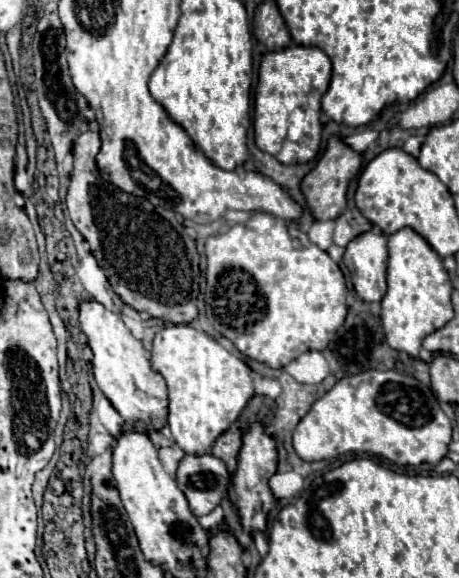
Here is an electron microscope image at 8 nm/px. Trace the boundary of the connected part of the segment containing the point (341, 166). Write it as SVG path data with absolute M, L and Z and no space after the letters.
M332 136L328 140L324 156L318 160L316 168L302 180L302 192L308 198L308 206L316 220L332 220L346 210L346 192L350 180L358 174L360 166L362 166L362 154L346 146L342 136Z

